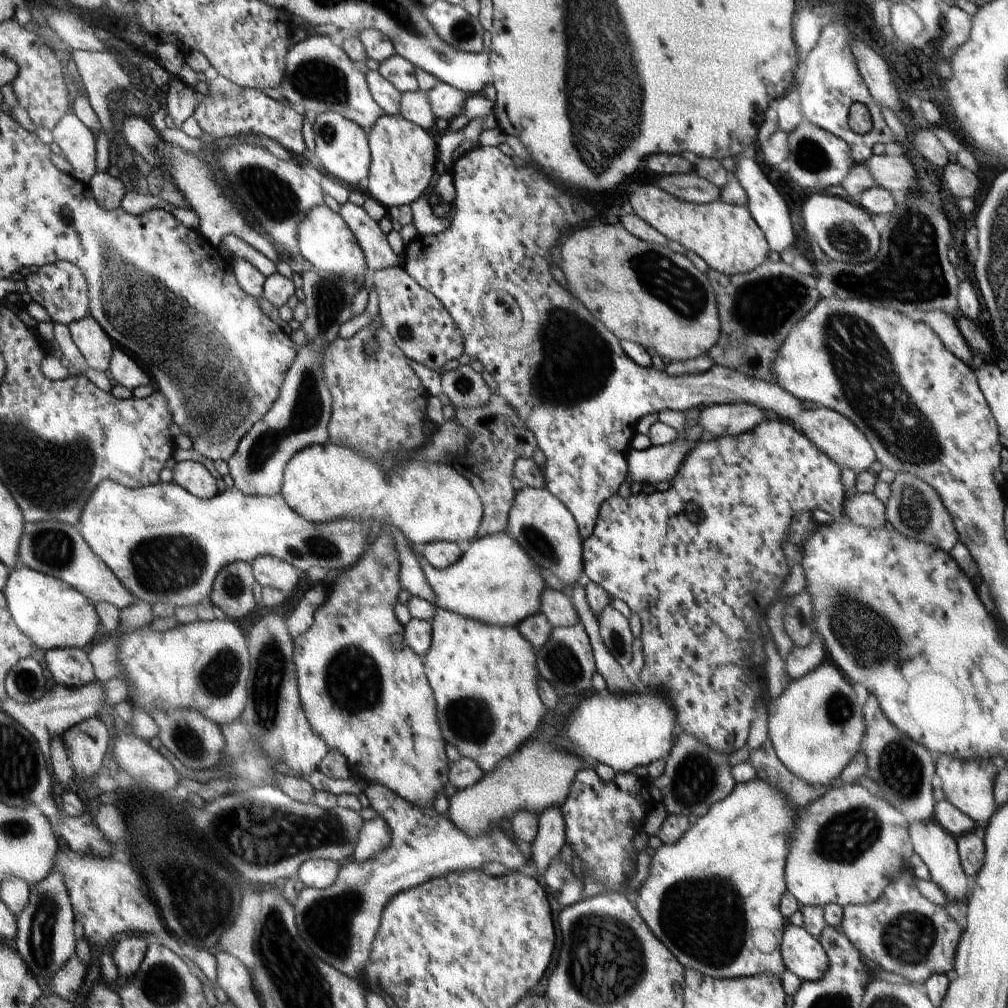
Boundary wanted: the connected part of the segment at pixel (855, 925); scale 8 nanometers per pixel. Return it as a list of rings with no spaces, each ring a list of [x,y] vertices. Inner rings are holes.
[[[914,873],[901,876],[871,904],[843,907],[842,933],[850,944],[887,972],[903,976],[910,984],[924,984],[933,975],[953,975],[956,948],[965,926],[960,926],[944,908],[944,903],[922,896],[916,888]]]

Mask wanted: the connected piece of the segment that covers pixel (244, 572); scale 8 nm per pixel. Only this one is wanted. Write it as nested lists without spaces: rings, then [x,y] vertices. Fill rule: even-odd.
[[[237,561],[233,564],[228,564],[216,574],[208,602],[220,608],[226,618],[234,622],[246,618],[259,607],[253,598],[252,589],[255,582],[250,563]]]

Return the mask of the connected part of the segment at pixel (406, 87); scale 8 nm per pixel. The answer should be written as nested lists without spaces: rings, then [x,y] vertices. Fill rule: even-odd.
[[[395,55],[382,62],[379,71],[381,76],[387,79],[401,94],[420,90],[415,76],[416,68],[402,56]]]

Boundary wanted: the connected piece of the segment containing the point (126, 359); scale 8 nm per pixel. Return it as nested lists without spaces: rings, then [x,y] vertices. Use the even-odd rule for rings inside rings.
[[[117,346],[110,356],[109,370],[118,385],[121,384],[131,391],[153,384],[151,376],[124,349]]]

